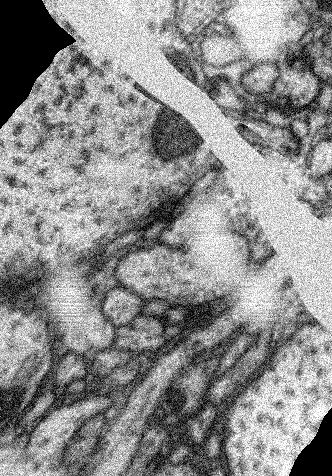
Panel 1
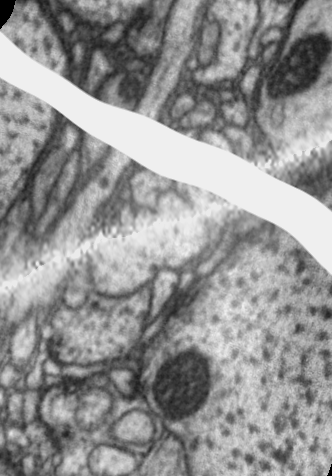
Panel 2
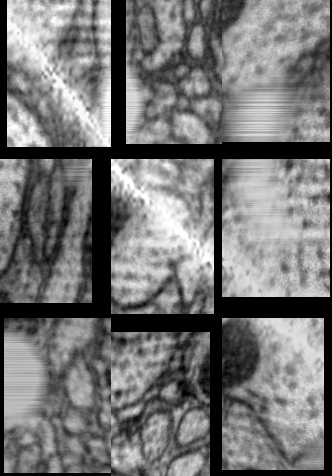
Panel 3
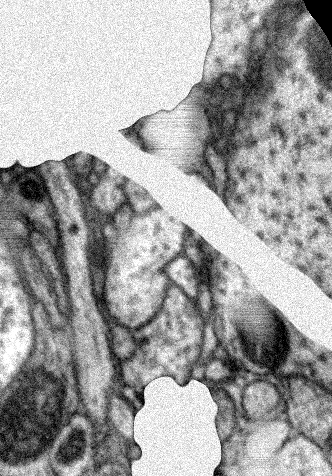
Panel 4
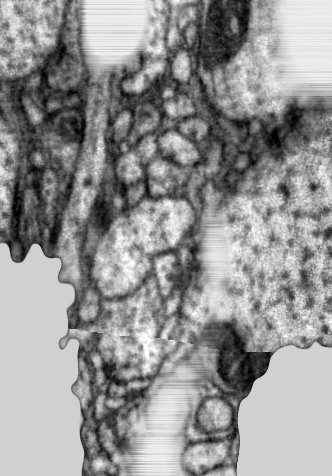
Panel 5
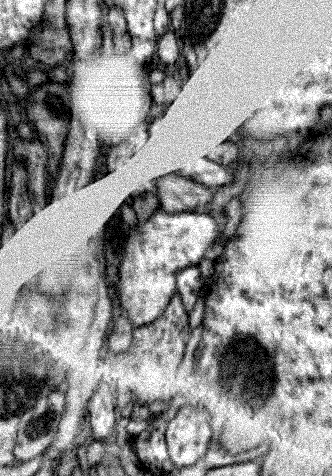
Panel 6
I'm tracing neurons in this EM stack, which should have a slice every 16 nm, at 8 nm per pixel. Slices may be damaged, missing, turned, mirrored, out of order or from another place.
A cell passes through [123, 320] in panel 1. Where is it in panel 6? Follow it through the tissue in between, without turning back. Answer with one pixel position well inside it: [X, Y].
[183, 194]

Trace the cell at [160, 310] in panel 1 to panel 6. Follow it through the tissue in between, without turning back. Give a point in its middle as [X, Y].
[143, 207]

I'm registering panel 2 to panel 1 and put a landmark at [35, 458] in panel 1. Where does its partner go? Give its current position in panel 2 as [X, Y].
[239, 33]

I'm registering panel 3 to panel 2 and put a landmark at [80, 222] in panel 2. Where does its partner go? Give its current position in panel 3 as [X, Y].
[81, 222]

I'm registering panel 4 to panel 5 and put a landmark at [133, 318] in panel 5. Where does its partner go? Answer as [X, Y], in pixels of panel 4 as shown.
[171, 331]

